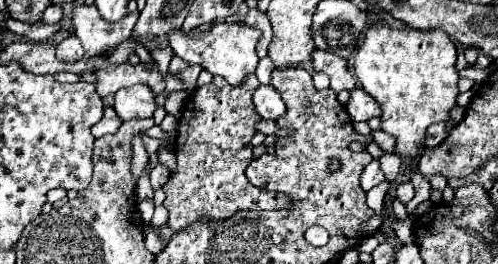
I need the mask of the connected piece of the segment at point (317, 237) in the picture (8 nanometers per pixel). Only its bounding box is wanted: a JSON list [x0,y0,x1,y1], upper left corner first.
[306,225,330,245]

